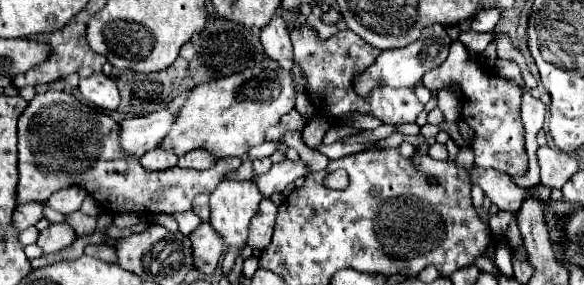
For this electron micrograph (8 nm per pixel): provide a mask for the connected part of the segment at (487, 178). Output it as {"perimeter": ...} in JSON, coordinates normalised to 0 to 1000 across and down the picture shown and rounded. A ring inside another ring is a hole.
{"perimeter":[[[812,579],[801,600],[801,614],[805,614],[808,642],[825,656],[829,684],[839,691],[839,705],[856,740],[887,740],[901,684],[918,684],[921,698],[938,705],[942,670],[945,670],[945,663],[938,663],[932,649],[921,649],[911,670],[901,670],[894,656],[884,656],[880,635],[866,607],[849,600],[849,593],[829,593],[829,586],[818,586],[818,579]]]}

